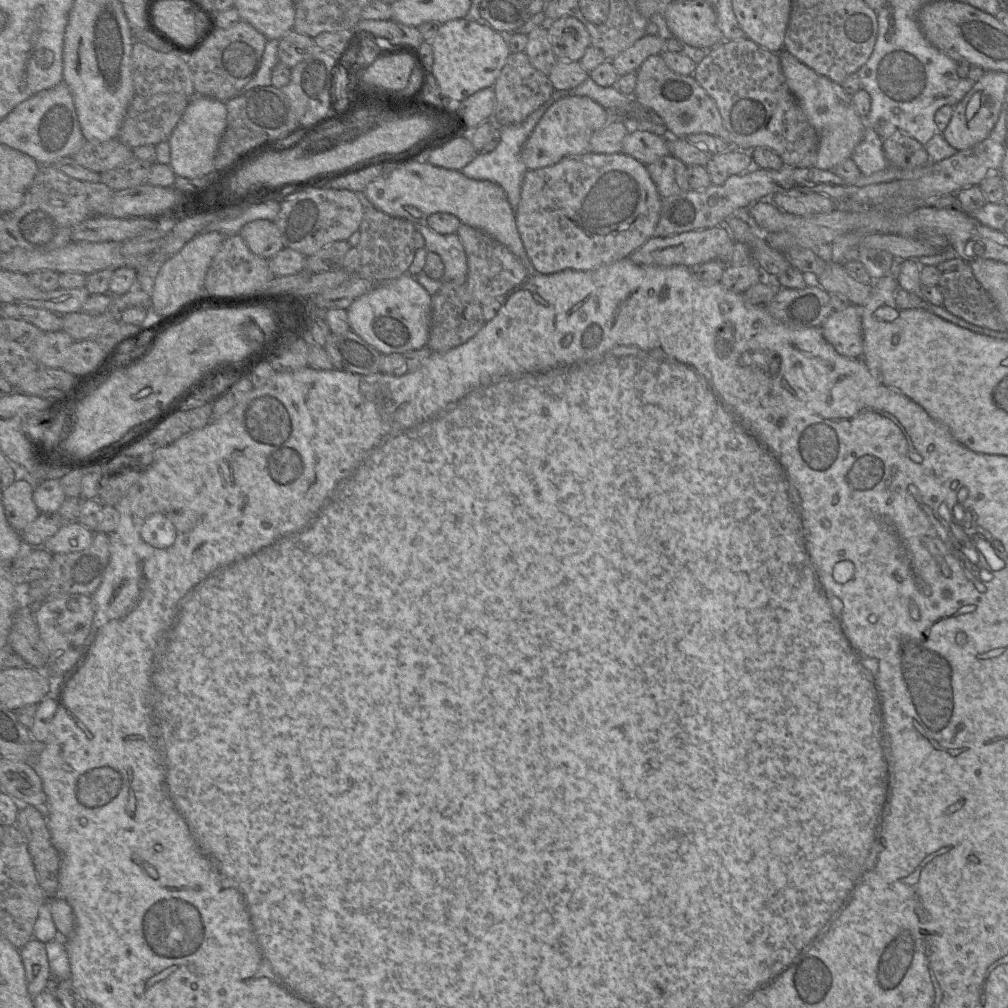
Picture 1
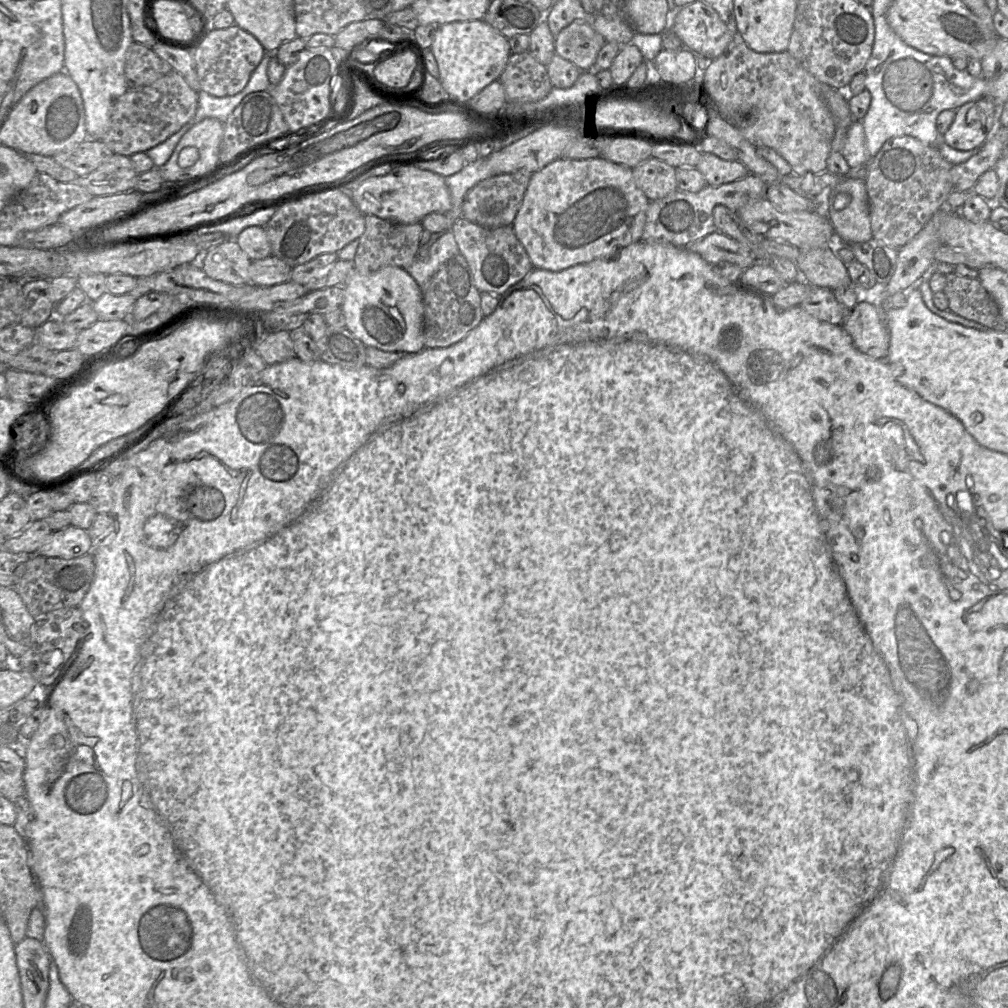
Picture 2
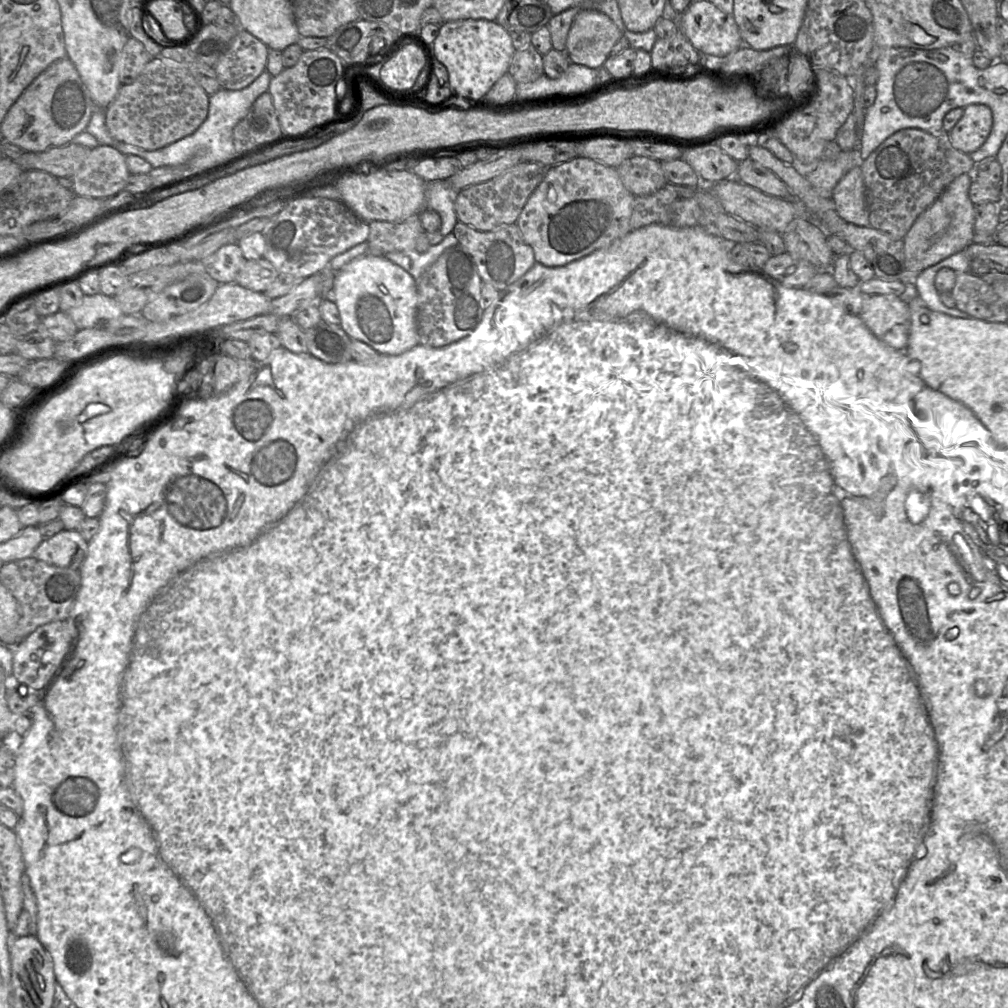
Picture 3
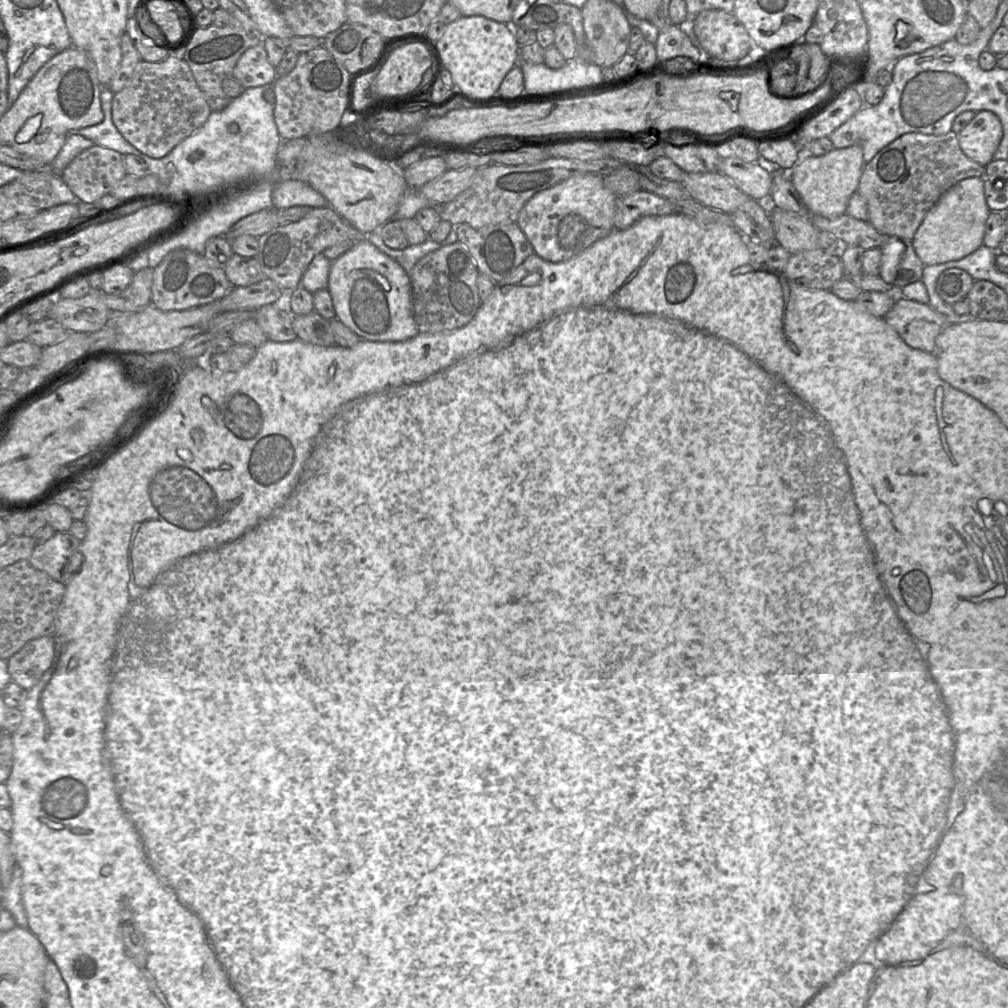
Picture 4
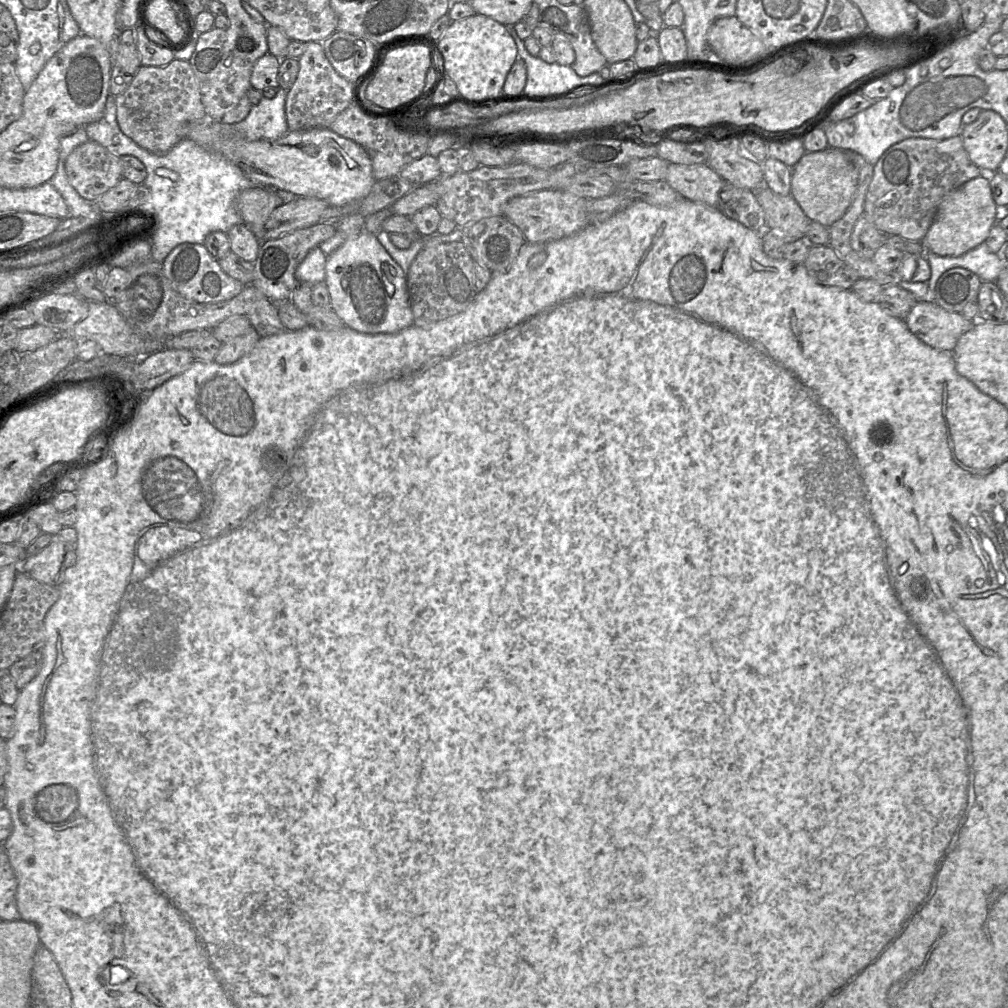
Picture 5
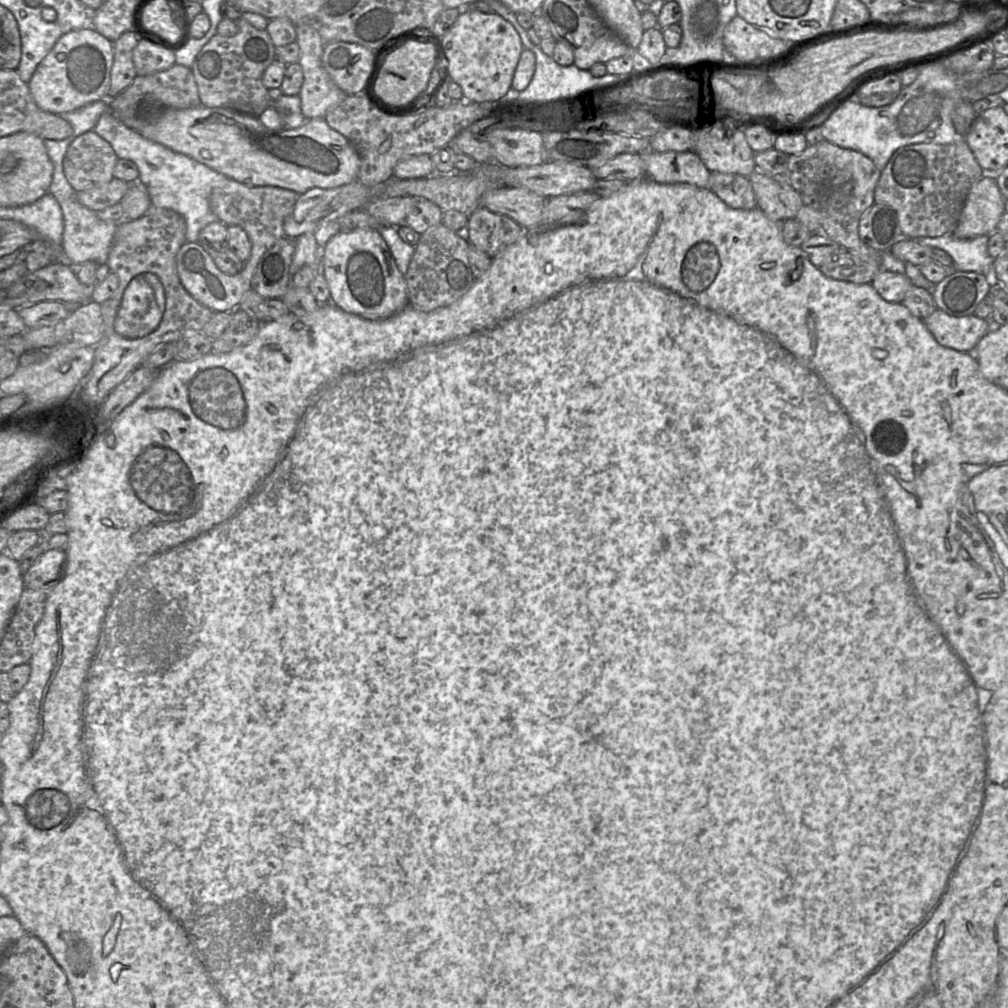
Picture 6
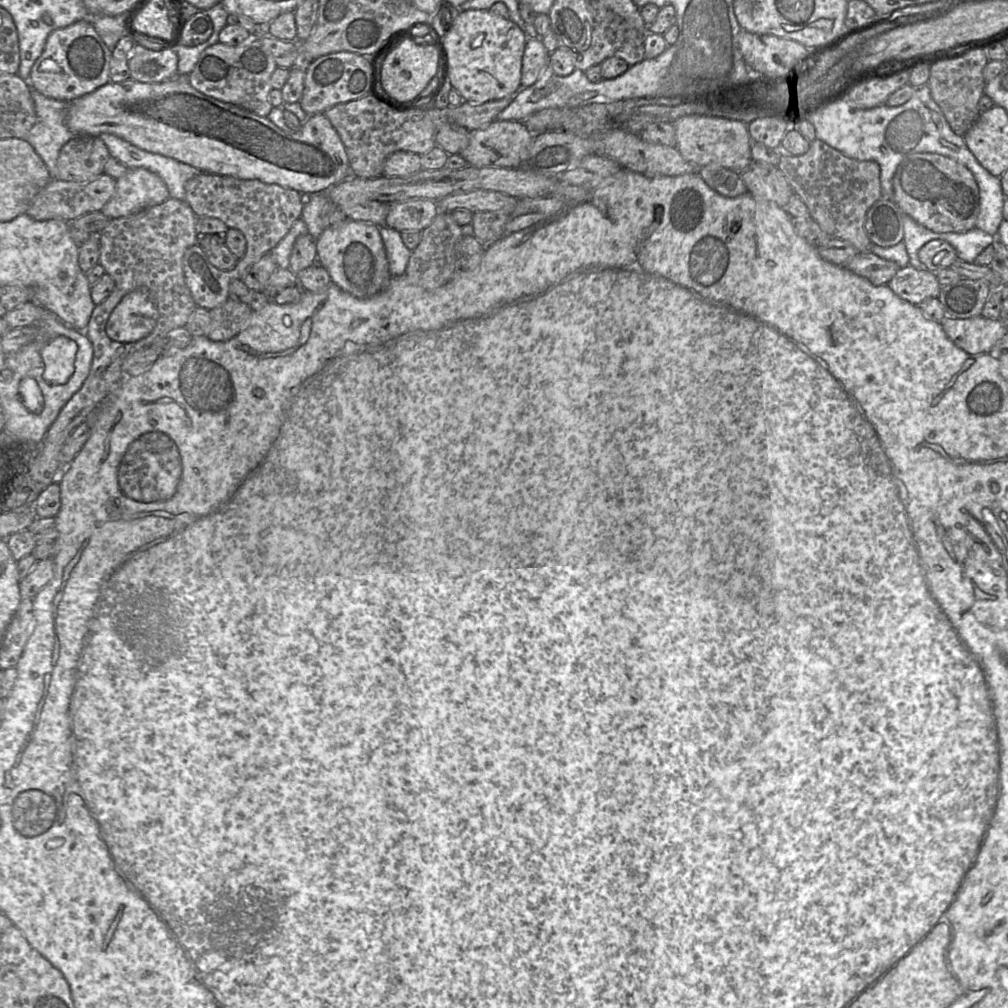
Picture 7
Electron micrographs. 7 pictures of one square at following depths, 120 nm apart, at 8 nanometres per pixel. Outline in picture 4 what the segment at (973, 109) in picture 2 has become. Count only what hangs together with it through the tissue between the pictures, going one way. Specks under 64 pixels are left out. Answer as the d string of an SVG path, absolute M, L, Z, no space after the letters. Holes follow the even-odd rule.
M981 110L958 133L958 142L967 157L986 166L994 160L1002 137L1003 127L999 117L992 111Z

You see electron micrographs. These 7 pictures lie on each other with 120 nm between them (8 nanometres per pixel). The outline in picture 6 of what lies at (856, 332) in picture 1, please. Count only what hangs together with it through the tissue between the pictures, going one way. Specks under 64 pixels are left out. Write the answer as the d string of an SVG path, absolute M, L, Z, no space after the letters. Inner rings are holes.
M936 309L930 316L923 319L923 322L940 345L967 353L973 352L978 342L993 327L990 319L981 319L973 314L955 317L948 315L940 309Z

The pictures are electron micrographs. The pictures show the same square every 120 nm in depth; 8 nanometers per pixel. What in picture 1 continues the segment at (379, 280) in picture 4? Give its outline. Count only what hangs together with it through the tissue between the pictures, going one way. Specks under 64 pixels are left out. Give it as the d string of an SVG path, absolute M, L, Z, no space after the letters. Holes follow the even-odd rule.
M405 273L381 282L368 293L355 299L347 309L350 329L378 350L392 354L418 350L427 346L430 330L431 295L415 277Z

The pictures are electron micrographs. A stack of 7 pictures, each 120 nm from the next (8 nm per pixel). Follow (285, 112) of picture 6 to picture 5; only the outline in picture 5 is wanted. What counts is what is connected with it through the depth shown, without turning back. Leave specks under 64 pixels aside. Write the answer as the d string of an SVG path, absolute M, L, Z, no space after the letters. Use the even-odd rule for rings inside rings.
M279 87L278 93L272 99L263 97L261 101L252 106L248 116L241 122L233 124L235 130L241 133L246 140L277 140L289 132L286 115L285 115L285 102L287 90Z

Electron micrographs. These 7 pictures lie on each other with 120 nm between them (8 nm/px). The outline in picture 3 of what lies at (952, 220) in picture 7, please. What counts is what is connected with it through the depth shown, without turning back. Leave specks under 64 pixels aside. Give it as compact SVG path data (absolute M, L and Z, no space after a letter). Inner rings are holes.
M918 128L901 129L889 136L863 161L870 226L903 240L916 219L946 187L977 164L969 154L955 149L948 132L934 136Z

